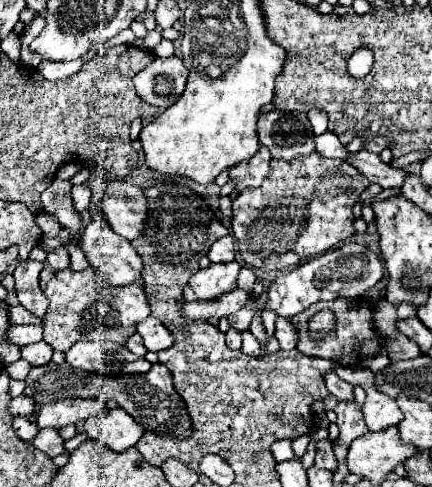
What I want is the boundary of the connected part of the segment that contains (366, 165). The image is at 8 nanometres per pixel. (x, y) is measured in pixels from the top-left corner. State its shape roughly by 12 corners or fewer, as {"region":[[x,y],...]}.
{"region":[[359,151],[349,163],[383,189],[401,187],[407,171],[393,169],[379,155]]}

